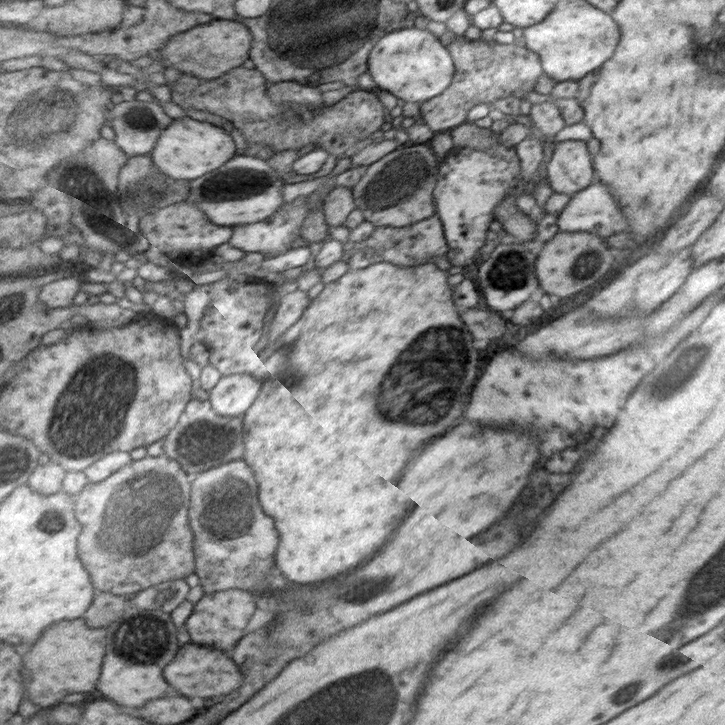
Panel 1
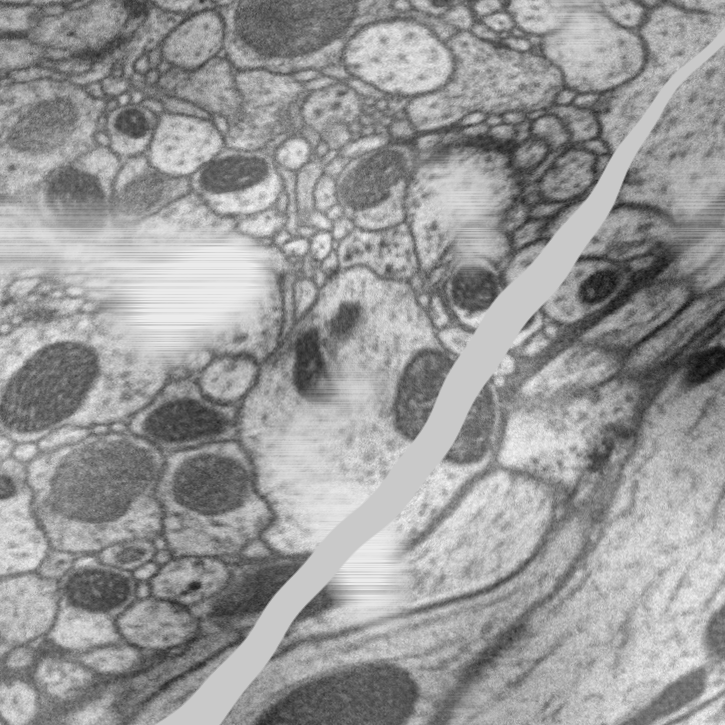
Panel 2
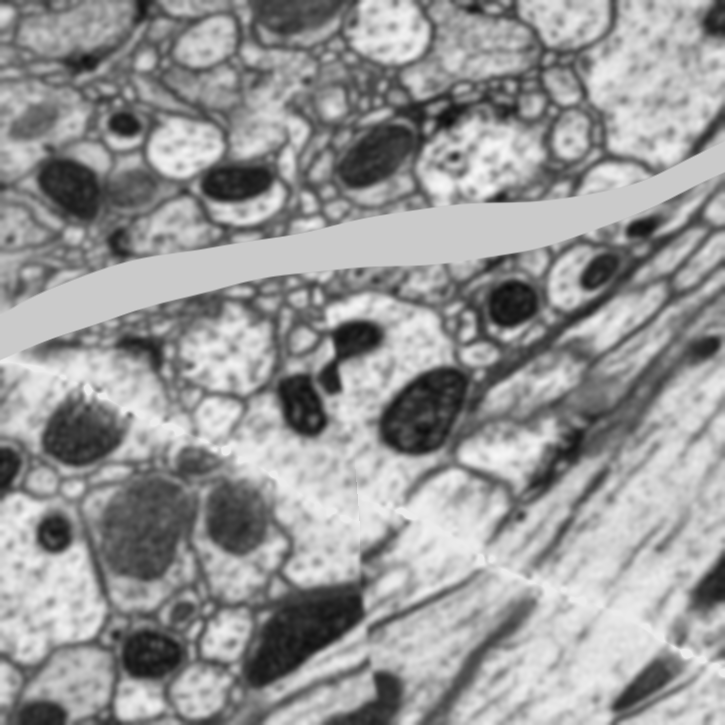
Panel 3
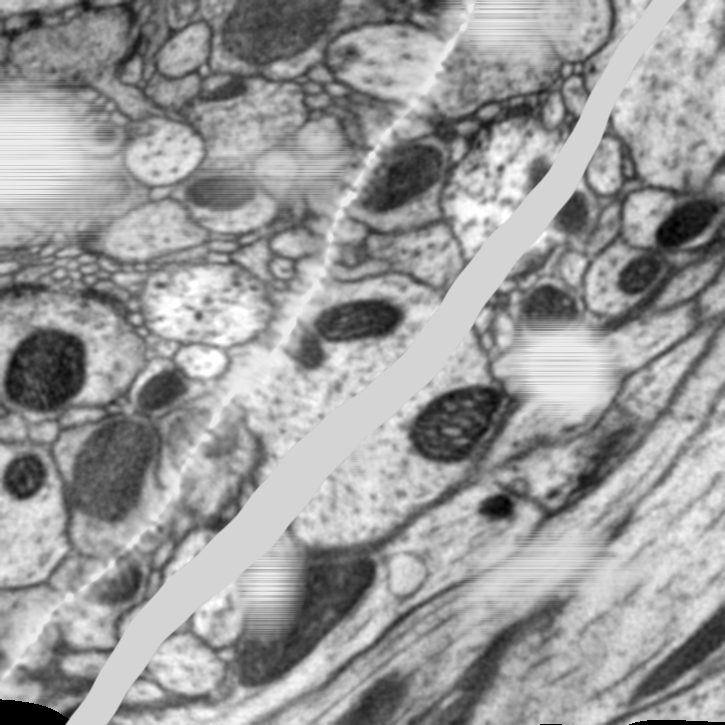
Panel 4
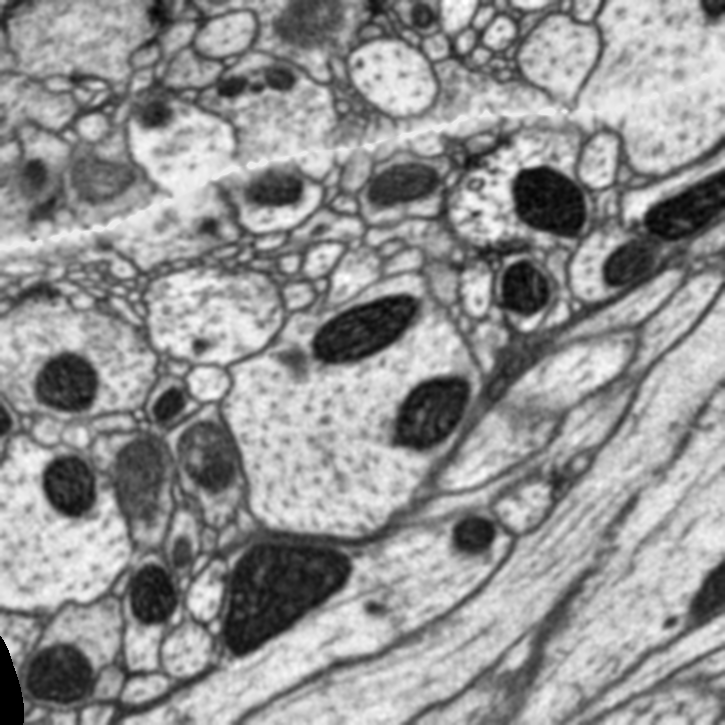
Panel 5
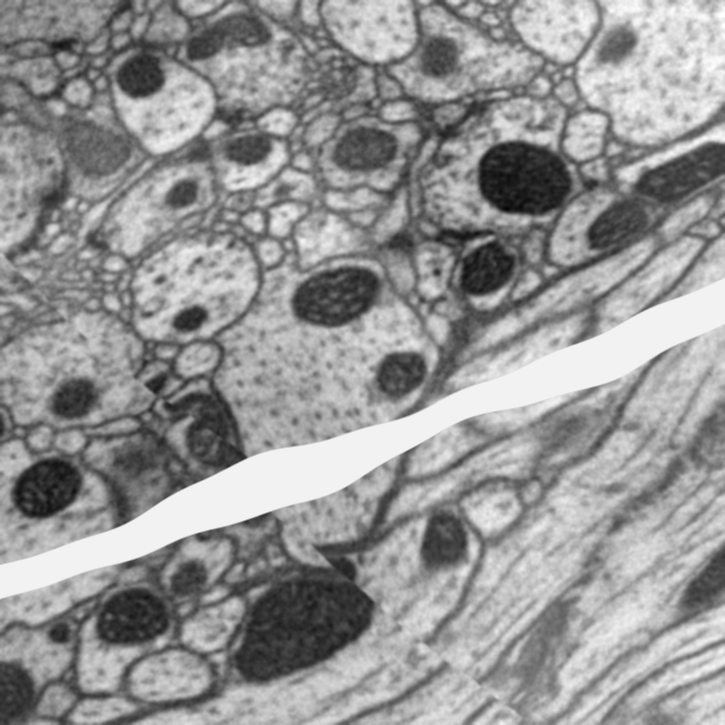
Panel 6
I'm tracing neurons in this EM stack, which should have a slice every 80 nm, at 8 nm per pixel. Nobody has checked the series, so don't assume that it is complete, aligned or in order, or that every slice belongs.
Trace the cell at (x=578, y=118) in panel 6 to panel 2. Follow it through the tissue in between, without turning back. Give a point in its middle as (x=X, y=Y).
(x=567, y=179)

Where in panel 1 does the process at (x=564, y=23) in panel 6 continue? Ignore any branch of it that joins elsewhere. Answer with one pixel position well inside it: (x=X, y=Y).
(x=574, y=38)

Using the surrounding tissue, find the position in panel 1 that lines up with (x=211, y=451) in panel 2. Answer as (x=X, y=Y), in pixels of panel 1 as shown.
(x=221, y=469)

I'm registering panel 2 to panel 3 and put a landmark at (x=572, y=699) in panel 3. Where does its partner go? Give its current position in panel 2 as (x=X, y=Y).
(x=578, y=722)

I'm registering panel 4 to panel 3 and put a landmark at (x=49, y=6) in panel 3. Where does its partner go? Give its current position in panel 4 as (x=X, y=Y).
(x=43, y=26)

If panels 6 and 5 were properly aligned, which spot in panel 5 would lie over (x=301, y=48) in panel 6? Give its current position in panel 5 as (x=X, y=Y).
(x=325, y=95)

